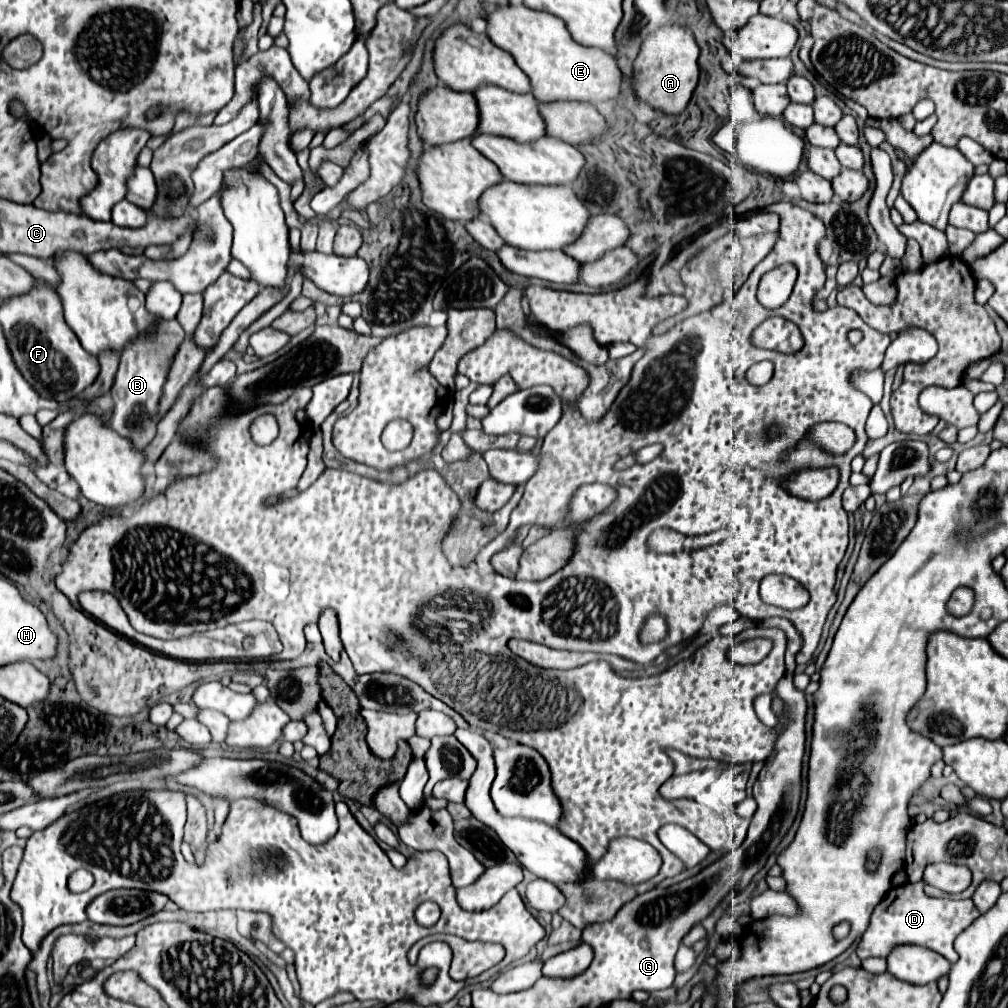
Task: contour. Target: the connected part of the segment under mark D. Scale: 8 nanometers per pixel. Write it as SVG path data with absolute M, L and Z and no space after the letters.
M902 884L892 888L892 896L882 898L882 902L874 908L870 926L862 934L860 944L856 948L856 954L860 960L866 960L870 956L882 956L886 958L896 946L902 944L916 944L930 948L938 954L942 954L952 964L958 960L958 954L954 950L956 936L970 926L980 912L976 910L972 900L952 900L952 898L930 898L924 894L922 884Z

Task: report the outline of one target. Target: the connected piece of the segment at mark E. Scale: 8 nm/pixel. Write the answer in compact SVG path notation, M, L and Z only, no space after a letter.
M524 4L520 6L498 6L488 14L488 36L490 40L510 52L520 66L520 70L530 78L532 94L538 102L558 102L558 100L576 100L576 102L606 102L614 100L620 94L622 72L614 60L604 50L586 48L572 40L566 24L546 12L530 10Z

